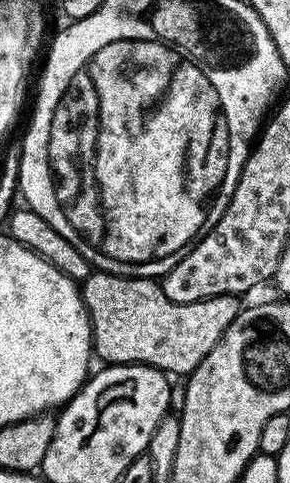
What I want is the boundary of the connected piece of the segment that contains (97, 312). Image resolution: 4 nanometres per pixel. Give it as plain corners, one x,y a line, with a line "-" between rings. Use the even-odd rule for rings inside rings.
95,270
80,287
82,303
90,316
92,351
106,365
116,363
145,363
171,376
189,376
212,353
212,349
224,337
228,325
236,321
240,310
240,299
236,295
217,295
191,303
168,301
161,282
153,279
132,279
129,275
113,275
107,271

